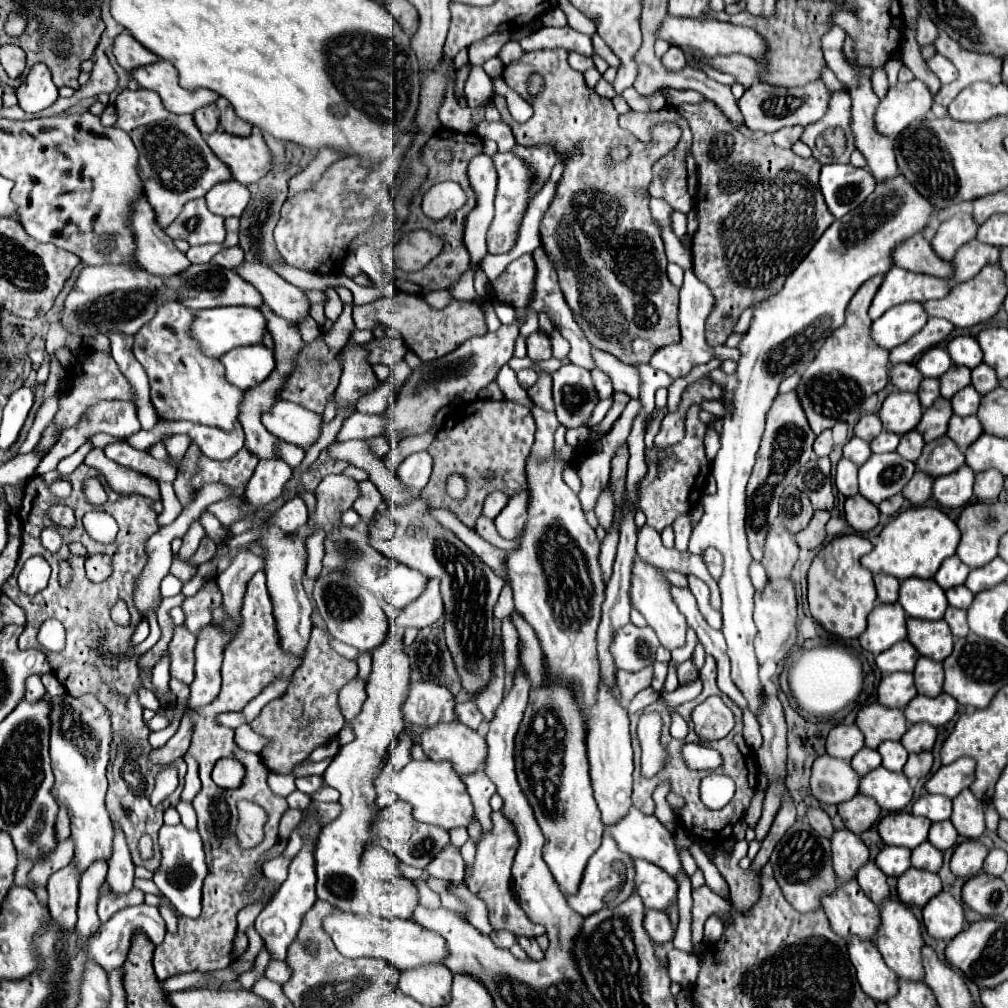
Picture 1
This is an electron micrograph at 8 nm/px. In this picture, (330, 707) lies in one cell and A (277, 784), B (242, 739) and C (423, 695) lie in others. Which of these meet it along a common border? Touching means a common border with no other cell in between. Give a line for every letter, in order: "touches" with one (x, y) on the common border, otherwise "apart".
A: touches (279, 773)
B: touches (261, 735)
C: apart

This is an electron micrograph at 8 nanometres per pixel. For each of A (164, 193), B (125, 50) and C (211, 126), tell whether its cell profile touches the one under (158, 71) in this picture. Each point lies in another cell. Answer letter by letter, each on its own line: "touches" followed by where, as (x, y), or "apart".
A: touches (162, 101)
B: touches (144, 65)
C: touches (203, 106)

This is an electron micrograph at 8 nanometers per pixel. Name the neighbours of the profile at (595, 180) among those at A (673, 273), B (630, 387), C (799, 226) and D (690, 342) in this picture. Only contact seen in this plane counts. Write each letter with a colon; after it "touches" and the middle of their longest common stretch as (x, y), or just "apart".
A: touches (669, 278)
B: touches (615, 356)
C: touches (688, 126)
D: touches (679, 329)

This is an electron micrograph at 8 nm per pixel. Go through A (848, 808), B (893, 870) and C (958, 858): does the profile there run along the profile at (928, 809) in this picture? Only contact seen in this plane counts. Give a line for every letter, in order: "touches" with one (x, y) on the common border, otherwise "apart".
A: apart
B: apart
C: apart

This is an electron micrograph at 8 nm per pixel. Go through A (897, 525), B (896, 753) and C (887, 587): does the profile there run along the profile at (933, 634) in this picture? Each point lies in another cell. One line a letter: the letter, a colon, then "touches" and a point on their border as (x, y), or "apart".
A: apart
B: apart
C: apart

